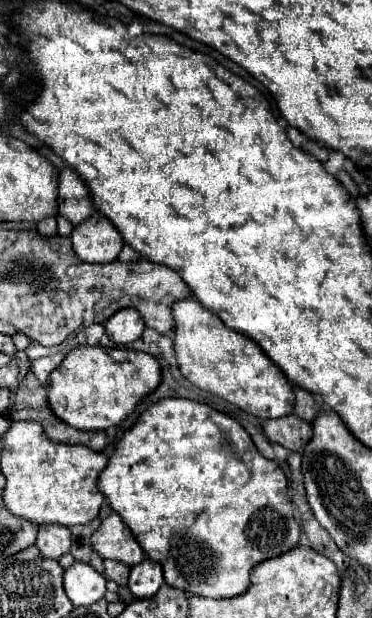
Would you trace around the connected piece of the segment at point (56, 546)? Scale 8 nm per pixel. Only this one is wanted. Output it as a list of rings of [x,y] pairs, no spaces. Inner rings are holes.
[[[40,526],[36,546],[44,558],[60,560],[64,554],[70,552],[72,532],[64,530],[64,526]]]

